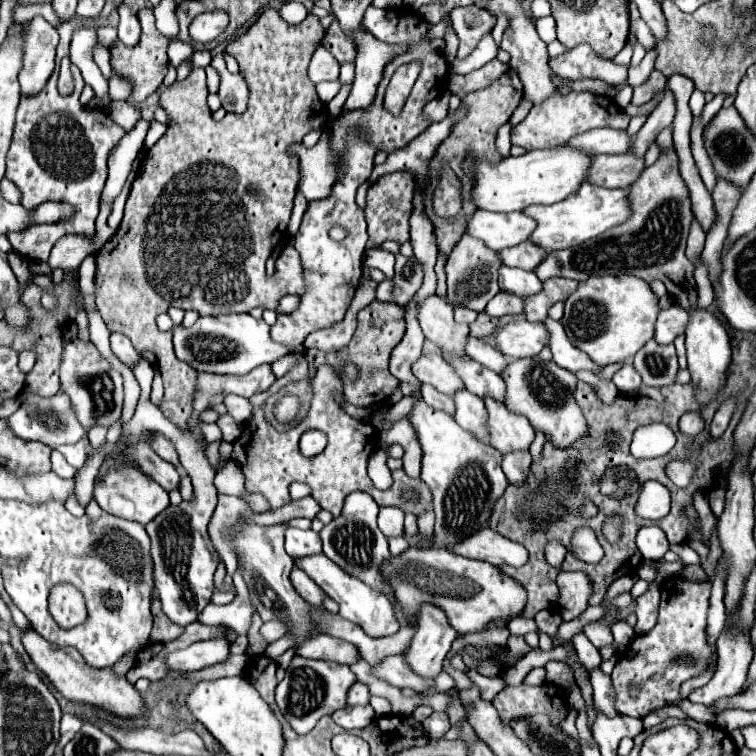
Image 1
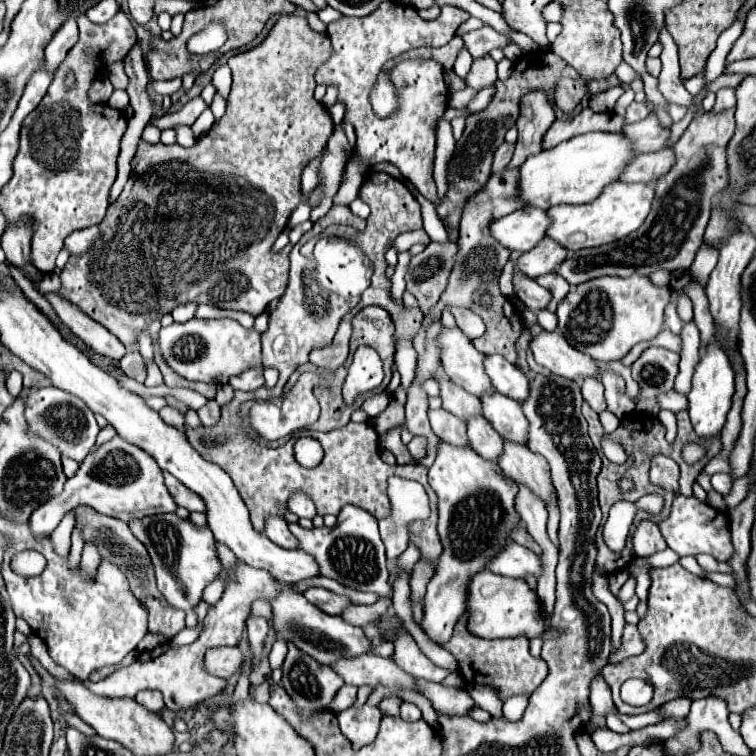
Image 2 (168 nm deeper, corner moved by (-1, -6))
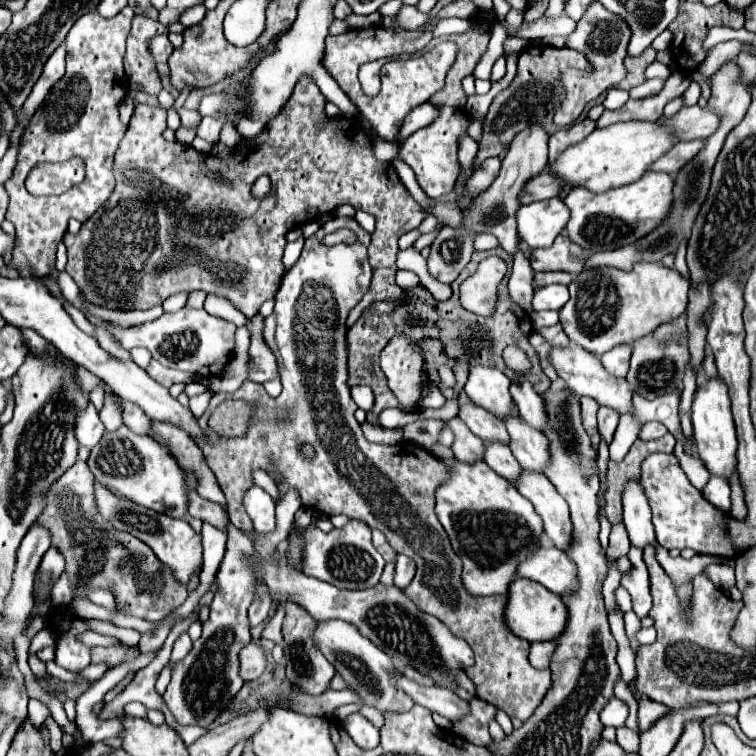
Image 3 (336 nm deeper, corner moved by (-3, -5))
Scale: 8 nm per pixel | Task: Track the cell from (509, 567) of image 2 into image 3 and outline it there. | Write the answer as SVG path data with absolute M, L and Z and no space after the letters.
M541 547L535 557L529 557L519 565L517 575L537 581L557 595L571 595L579 589L575 563L565 551L555 547Z

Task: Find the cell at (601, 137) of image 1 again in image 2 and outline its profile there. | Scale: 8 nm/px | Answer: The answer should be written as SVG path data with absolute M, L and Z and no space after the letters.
M649 114L645 120L639 120L633 124L625 124L621 134L631 142L635 154L657 152L665 148L669 138L669 130L659 126L659 120L655 114Z

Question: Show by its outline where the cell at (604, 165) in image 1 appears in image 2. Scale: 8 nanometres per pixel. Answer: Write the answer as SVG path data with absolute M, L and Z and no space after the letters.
M663 148L653 154L637 154L631 158L631 162L623 168L619 180L621 182L643 182L643 184L653 184L659 176L667 174L667 170L673 166L673 150Z

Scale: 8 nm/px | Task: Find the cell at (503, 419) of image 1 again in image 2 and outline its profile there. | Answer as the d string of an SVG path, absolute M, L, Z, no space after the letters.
M503 440L503 452L499 456L499 466L503 474L515 482L529 486L543 502L549 502L553 484L549 478L549 466L541 454L533 454L527 446L511 440Z

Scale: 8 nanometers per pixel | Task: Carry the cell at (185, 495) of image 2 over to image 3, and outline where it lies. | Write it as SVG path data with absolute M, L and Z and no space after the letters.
M189 491L189 515L195 519L201 519L213 527L217 527L219 531L227 533L229 527L229 517L227 511L223 509L223 505L219 503L211 503L211 501L203 501L199 495L195 495L195 491Z

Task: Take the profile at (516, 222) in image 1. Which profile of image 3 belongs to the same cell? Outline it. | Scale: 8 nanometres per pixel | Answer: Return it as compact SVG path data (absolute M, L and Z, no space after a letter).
M561 197L535 201L517 211L517 225L521 239L531 247L551 247L555 237L565 229L569 209Z

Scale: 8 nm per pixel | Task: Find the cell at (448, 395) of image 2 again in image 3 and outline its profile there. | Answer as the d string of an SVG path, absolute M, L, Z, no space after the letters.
M465 403L459 407L459 419L483 441L499 441L509 443L509 433L505 429L505 423L499 421L495 415L487 413L485 409L479 409L475 403Z

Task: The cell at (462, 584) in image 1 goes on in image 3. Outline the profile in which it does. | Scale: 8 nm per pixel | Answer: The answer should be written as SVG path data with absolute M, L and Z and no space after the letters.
M517 577L509 585L509 601L507 601L505 617L507 617L509 629L515 635L527 639L529 643L533 643L533 641L553 641L553 639L559 637L559 633L563 633L563 629L567 625L567 607L563 603L561 595L551 593L549 589L545 589L543 585L531 581L531 579Z

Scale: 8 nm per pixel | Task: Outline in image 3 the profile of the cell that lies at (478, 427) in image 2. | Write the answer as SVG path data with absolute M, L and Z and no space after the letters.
M485 443L485 463L495 473L499 473L501 477L505 477L511 483L515 483L523 471L521 465L517 463L517 459L513 457L511 449L507 445L499 445L499 443Z

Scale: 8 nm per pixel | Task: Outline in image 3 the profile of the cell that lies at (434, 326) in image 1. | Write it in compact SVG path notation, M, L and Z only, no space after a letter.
M475 365L469 369L465 393L475 405L483 407L499 419L519 417L517 405L509 395L509 385L509 377L505 377L499 369Z

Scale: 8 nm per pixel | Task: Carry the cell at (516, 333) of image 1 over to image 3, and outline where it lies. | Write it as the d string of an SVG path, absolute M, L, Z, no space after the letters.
M553 347L551 351L551 363L557 369L557 375L567 383L567 389L571 389L577 395L593 397L599 405L615 409L619 415L633 415L633 391L629 389L625 379L613 377L603 369L603 363L593 353L585 351L583 347Z

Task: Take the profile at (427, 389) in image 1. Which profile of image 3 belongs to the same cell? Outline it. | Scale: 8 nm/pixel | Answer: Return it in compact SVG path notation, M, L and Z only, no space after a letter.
M453 417L451 421L447 421L447 427L451 427L455 433L455 443L451 449L457 461L465 461L471 465L483 459L483 451L485 451L483 439L475 437L459 417Z

